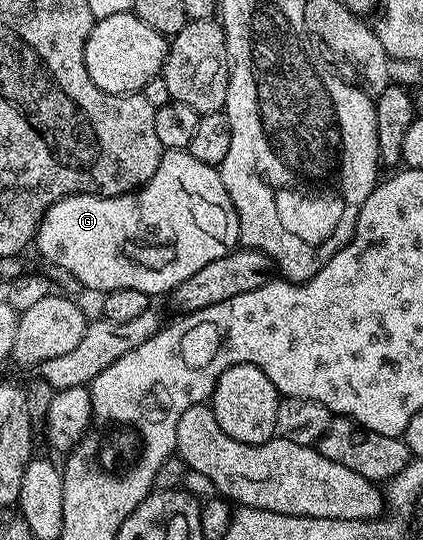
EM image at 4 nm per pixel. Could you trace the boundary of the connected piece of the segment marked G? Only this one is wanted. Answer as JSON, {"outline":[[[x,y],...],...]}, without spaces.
{"outline":[[[186,150],[165,151],[158,169],[154,169],[154,177],[139,191],[114,197],[71,195],[52,203],[42,217],[34,247],[40,250],[44,261],[70,269],[89,292],[136,289],[156,297],[163,291],[171,293],[186,277],[194,277],[198,269],[210,265],[210,261],[218,261],[218,257],[237,250],[239,243],[238,213],[230,201],[230,193],[226,193],[226,185],[222,185],[219,170],[198,161]]]}

